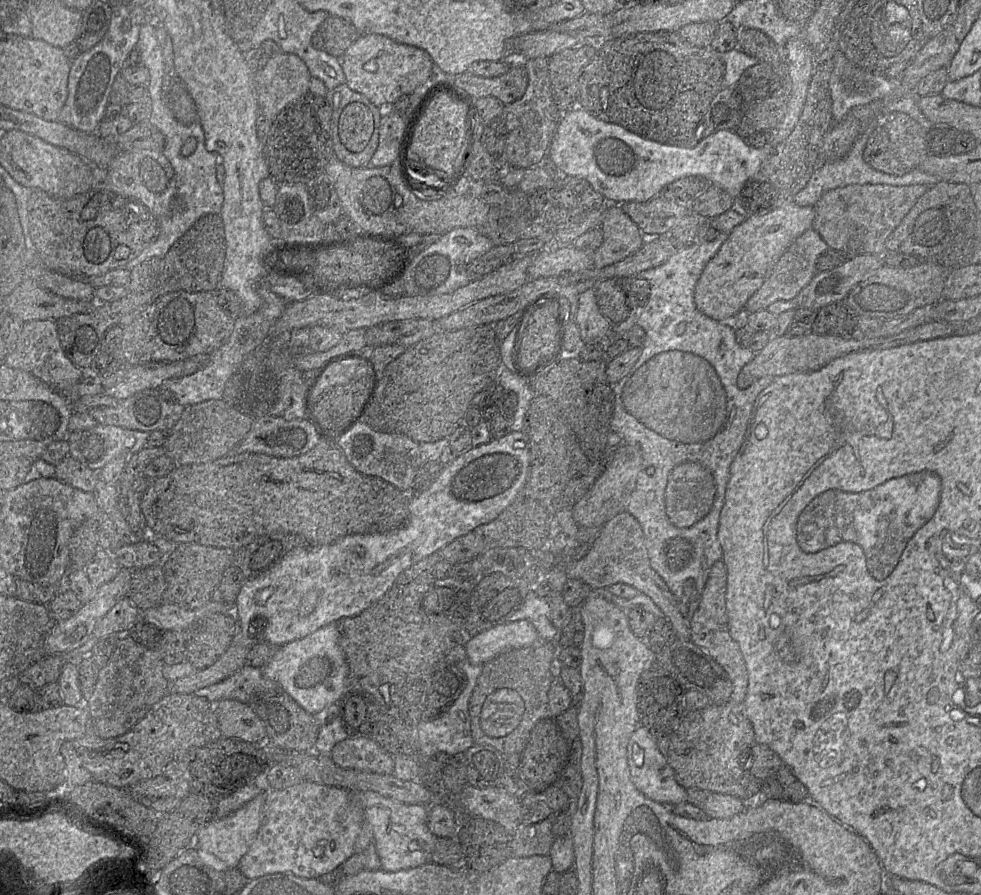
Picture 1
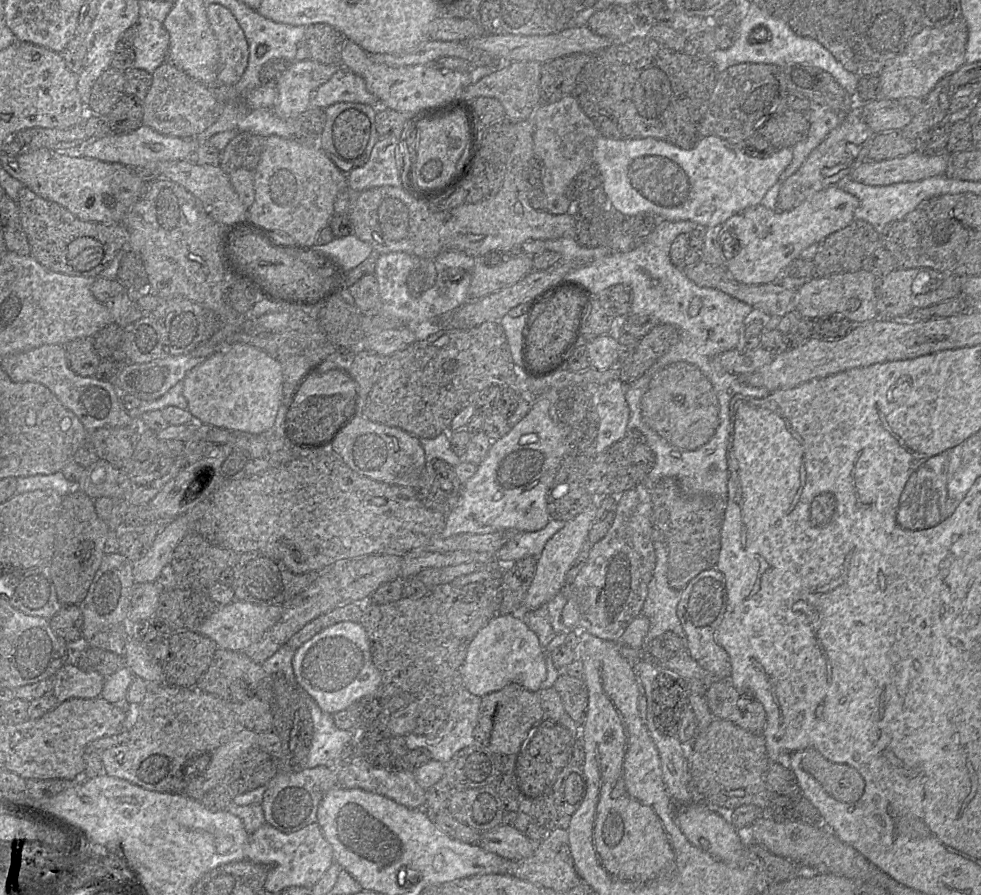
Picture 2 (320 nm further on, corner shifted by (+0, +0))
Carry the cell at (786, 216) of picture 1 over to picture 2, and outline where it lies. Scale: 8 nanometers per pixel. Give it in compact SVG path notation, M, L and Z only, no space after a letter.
M831 186L815 193L790 211L780 212L757 205L735 214L722 224L723 231L733 236L736 245L735 255L725 260L725 268L741 284L776 282L803 250L848 226L854 220L854 212L859 205L858 198Z

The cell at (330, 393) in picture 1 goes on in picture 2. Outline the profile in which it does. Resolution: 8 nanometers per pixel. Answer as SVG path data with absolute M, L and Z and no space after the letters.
M347 371L308 373L293 398L285 418L285 435L296 442L314 443L329 438L350 415L356 385Z

